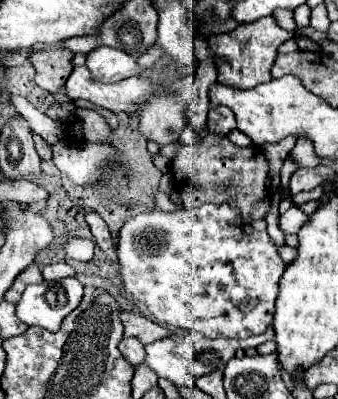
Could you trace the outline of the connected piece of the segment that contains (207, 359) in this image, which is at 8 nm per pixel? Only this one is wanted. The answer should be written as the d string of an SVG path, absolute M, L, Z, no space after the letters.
M269 327L265 333L243 340L223 338L223 336L211 340L203 334L189 332L187 338L191 338L191 344L193 344L193 350L195 350L193 362L189 366L191 376L201 378L201 376L211 374L215 370L223 370L225 364L235 356L237 348L243 348L243 350L245 348L256 348L261 342L274 340L275 332L273 327Z

